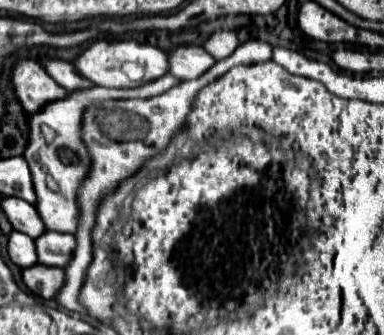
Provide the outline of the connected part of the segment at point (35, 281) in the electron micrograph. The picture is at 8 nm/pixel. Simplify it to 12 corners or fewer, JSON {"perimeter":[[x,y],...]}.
{"perimeter":[[37,264],[21,278],[33,294],[51,300],[63,272]]}

